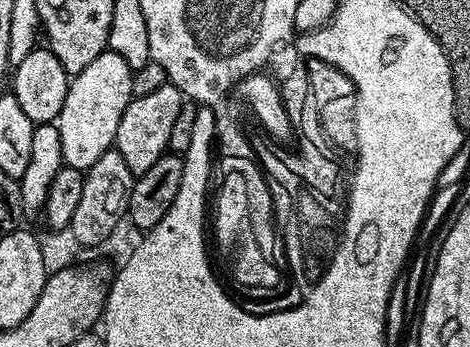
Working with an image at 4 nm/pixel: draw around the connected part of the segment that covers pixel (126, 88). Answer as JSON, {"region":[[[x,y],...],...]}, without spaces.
{"region":[[[105,50],[81,73],[71,77],[60,119],[55,121],[62,138],[62,158],[67,167],[86,170],[115,145],[118,122],[122,122],[122,114],[126,114],[126,106],[133,98],[133,71],[126,66],[126,58]]]}

